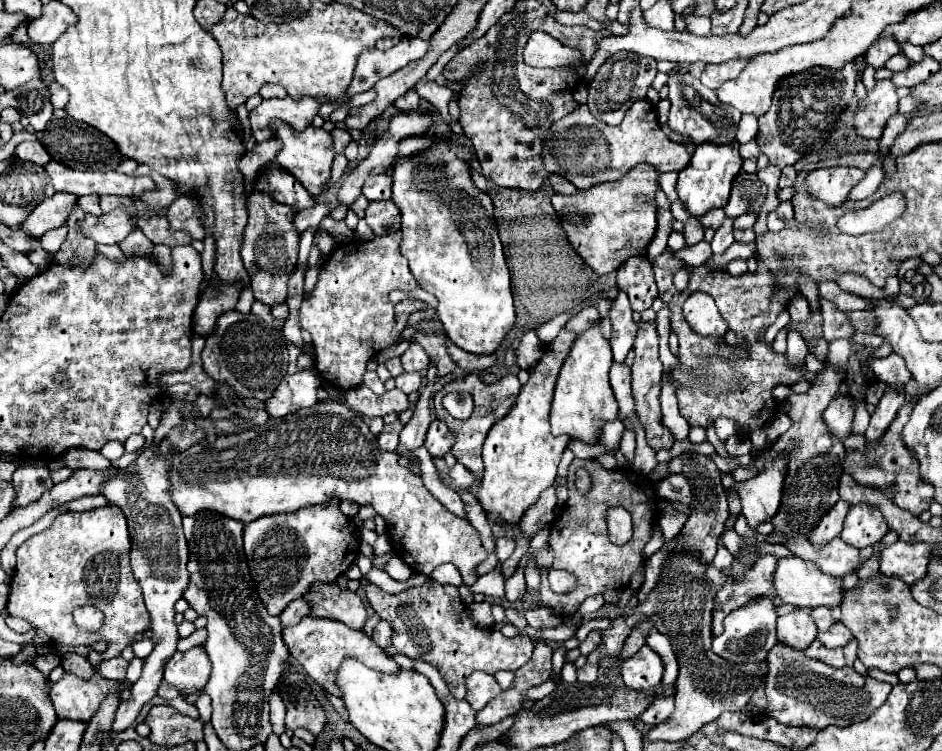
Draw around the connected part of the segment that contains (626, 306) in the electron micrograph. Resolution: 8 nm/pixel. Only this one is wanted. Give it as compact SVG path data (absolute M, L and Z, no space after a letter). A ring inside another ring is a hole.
M620 291L618 297L614 299L614 305L608 317L612 319L612 333L609 341L612 353L614 353L614 361L624 363L628 351L632 349L632 341L636 337L636 323L632 319L632 307L624 291Z

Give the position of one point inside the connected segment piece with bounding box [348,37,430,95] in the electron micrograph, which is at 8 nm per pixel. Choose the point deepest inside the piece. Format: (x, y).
(373, 65)

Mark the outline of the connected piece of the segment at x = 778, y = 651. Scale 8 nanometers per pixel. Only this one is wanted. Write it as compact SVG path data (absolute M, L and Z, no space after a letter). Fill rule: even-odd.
M780 643L770 649L766 661L768 675L764 685L768 697L768 715L784 725L806 725L814 729L826 729L830 725L848 727L866 721L892 691L892 685L876 681L872 677L864 677L852 667L834 669L806 657L804 651Z

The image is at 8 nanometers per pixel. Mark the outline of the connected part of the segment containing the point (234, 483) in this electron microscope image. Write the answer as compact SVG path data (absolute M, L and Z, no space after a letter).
M326 399L326 401L320 401L318 405L314 405L312 409L302 409L298 411L296 415L288 415L288 417L282 417L282 419L276 419L276 417L270 417L264 425L256 427L256 429L250 429L250 431L242 431L238 435L228 435L228 437L218 437L214 445L192 445L190 449L186 449L184 453L178 453L176 457L170 459L170 465L168 465L168 479L172 483L170 487L170 499L172 503L180 509L182 515L196 515L200 511L214 511L214 513L220 513L224 517L232 517L232 519L238 519L242 523L250 523L258 517L264 517L264 515L274 515L274 513L294 513L298 511L300 507L308 507L308 505L318 505L318 503L324 503L324 501L330 501L330 499L340 499L340 501L352 501L352 503L358 503L358 505L372 505L374 511L384 517L386 521L386 529L388 529L388 539L392 543L392 549L394 553L414 571L414 573L422 573L422 575L430 575L438 565L442 563L454 563L464 579L464 585L472 585L476 583L476 573L474 573L474 567L486 559L486 551L482 549L482 543L480 543L480 537L478 537L478 531L466 521L466 519L460 519L456 517L454 513L450 513L440 501L436 501L432 497L432 493L424 487L422 483L422 477L412 473L410 469L402 467L398 463L398 453L378 451L376 449L376 435L370 433L368 425L362 421L362 415L356 413L356 411L350 411L342 401L332 401L332 399Z

